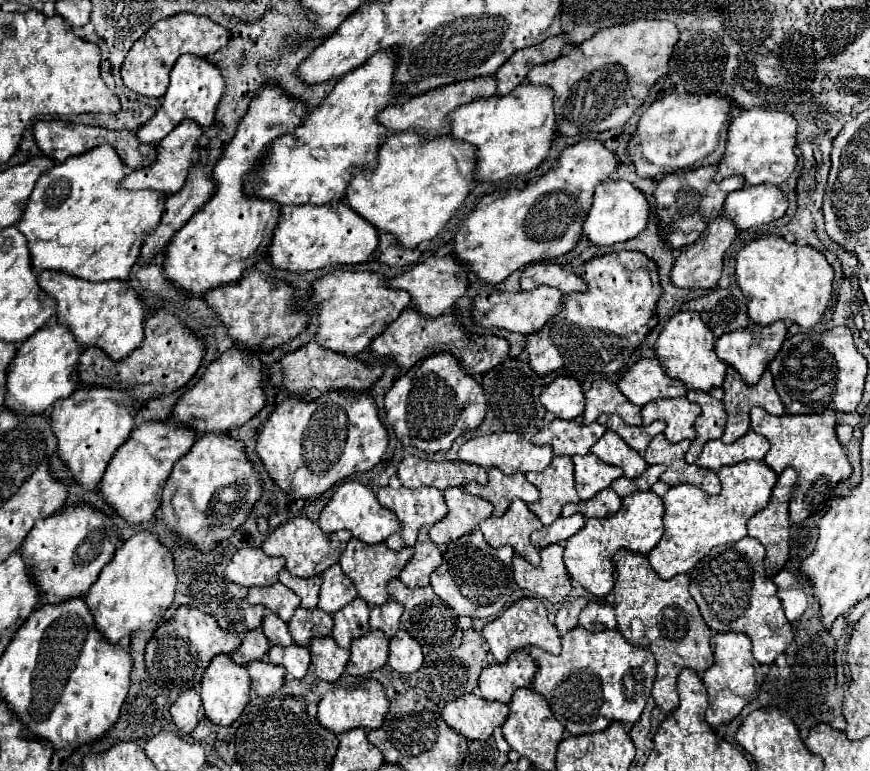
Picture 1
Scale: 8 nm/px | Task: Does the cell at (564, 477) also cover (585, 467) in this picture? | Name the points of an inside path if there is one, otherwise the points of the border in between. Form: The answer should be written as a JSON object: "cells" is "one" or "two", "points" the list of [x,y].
{"cells":"two","points":[[571,458],[575,469],[576,491],[578,492],[578,495],[580,496],[581,500]]}

